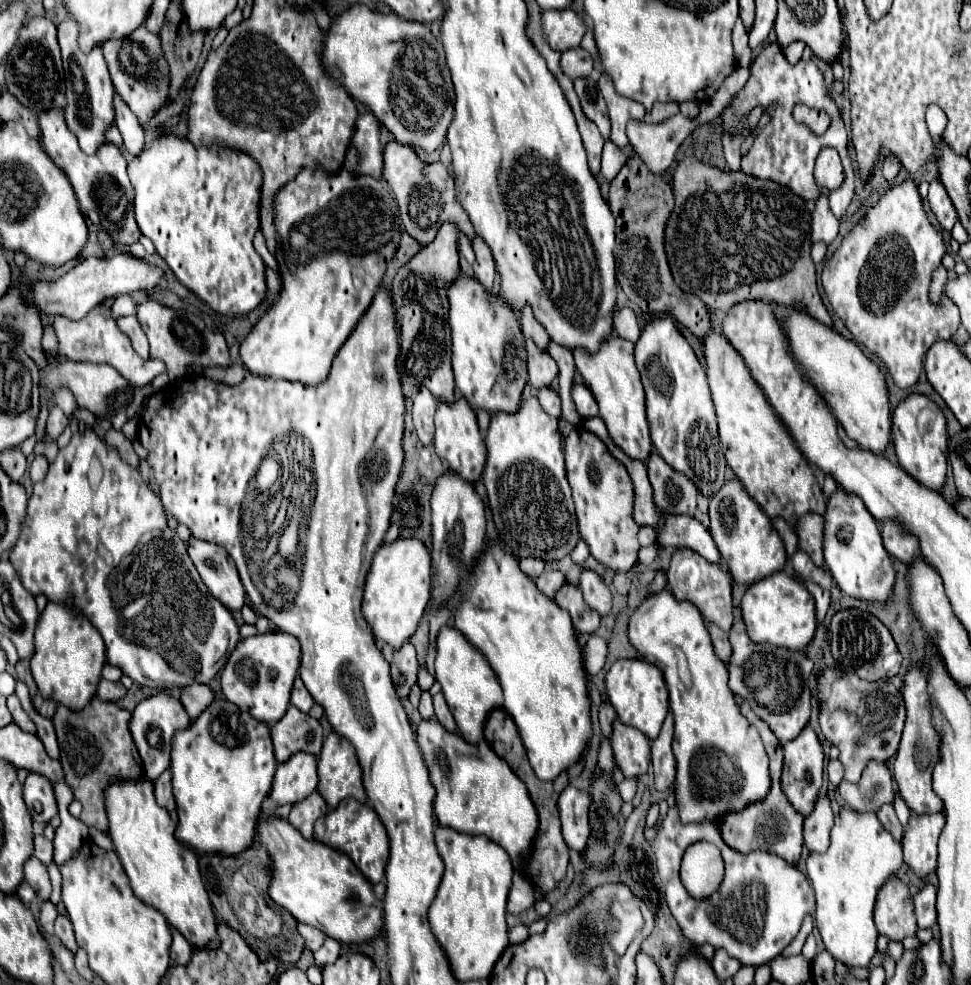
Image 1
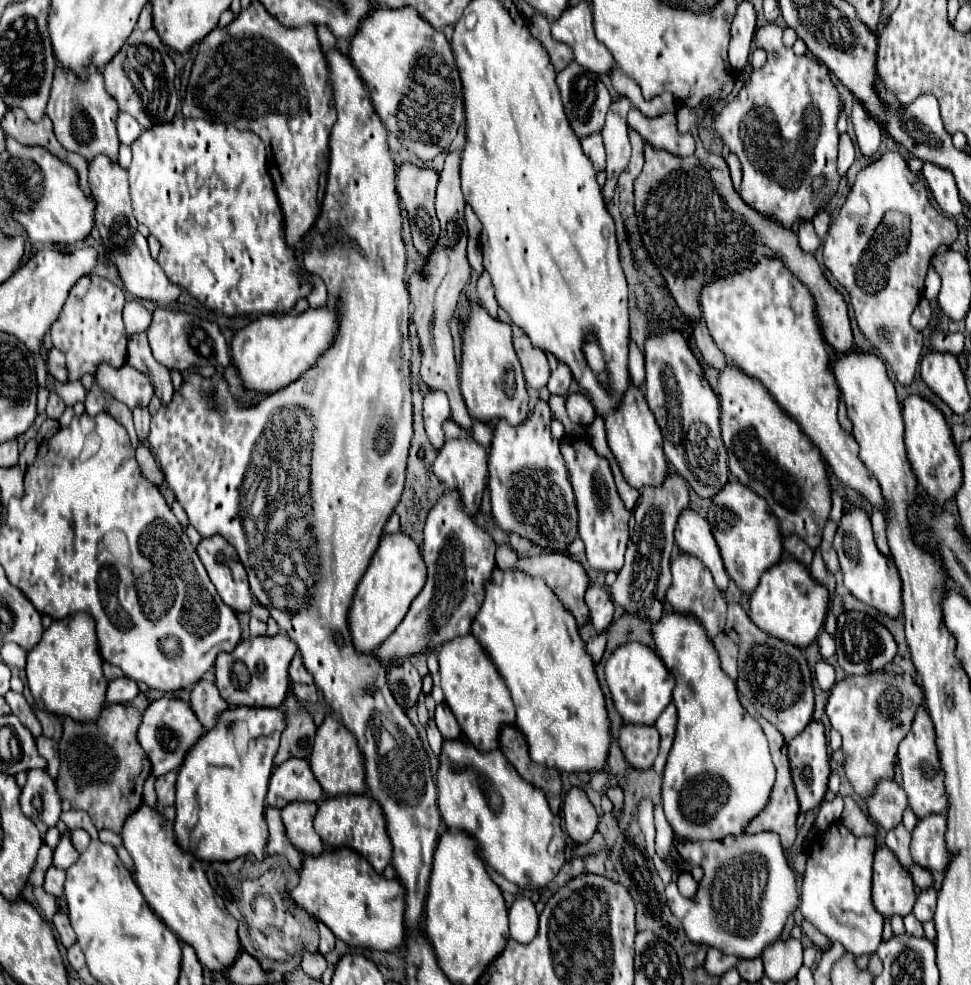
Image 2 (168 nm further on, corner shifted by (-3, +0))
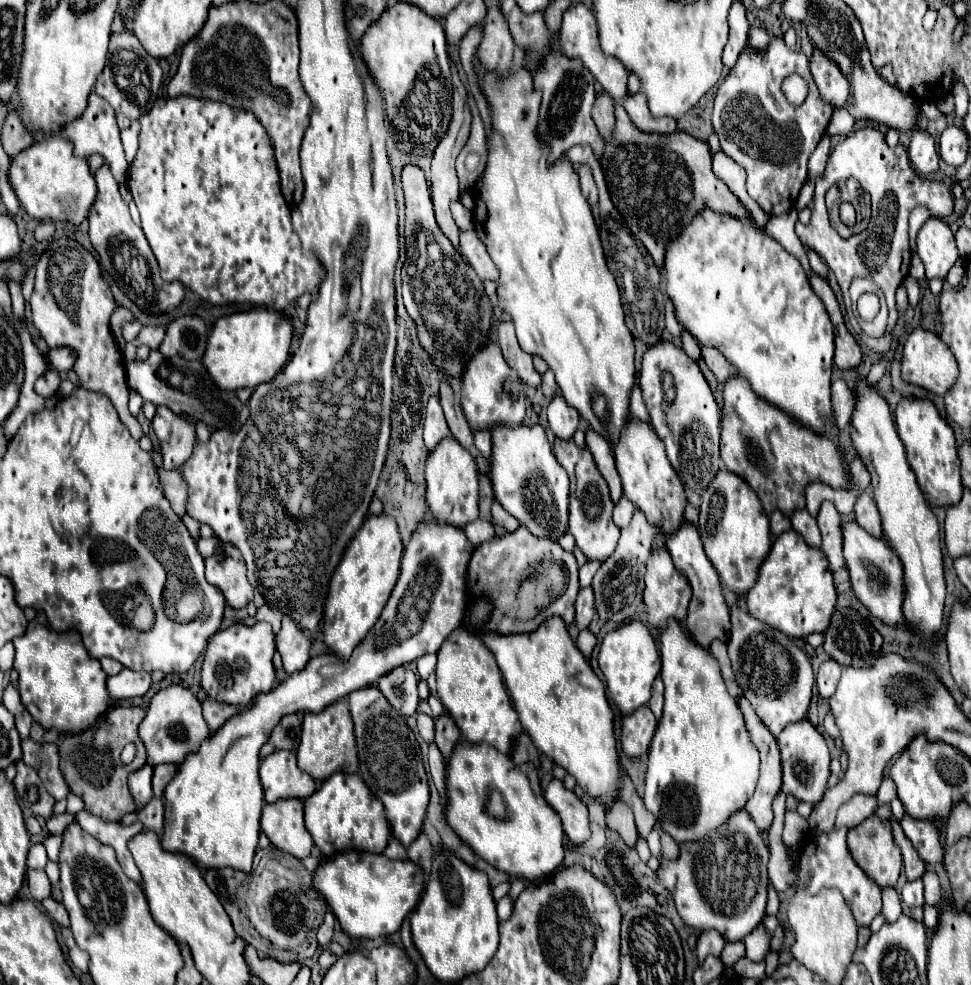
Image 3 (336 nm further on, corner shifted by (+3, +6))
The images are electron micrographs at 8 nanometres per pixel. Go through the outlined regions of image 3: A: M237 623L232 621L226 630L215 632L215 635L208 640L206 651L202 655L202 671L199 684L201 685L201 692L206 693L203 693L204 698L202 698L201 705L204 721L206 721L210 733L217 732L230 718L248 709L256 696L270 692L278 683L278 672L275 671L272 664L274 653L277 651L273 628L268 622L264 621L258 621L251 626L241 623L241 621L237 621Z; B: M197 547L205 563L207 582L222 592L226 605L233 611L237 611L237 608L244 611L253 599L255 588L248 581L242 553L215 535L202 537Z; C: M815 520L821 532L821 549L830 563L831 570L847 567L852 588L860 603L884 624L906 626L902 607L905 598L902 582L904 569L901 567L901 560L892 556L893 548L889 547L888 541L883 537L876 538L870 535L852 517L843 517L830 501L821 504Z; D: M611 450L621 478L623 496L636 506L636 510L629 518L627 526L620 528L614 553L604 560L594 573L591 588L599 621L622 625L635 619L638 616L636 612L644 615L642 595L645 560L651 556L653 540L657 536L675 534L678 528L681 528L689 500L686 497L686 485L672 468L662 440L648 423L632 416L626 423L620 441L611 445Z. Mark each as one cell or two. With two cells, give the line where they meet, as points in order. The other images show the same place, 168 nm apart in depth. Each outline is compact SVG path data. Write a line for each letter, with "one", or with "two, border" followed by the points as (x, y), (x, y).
A: two, border (204, 697), (232, 703), (243, 710)
B: one
C: two, border (847, 519), (841, 527), (842, 555), (845, 566)
D: two, border (636, 509), (648, 522), (661, 533)

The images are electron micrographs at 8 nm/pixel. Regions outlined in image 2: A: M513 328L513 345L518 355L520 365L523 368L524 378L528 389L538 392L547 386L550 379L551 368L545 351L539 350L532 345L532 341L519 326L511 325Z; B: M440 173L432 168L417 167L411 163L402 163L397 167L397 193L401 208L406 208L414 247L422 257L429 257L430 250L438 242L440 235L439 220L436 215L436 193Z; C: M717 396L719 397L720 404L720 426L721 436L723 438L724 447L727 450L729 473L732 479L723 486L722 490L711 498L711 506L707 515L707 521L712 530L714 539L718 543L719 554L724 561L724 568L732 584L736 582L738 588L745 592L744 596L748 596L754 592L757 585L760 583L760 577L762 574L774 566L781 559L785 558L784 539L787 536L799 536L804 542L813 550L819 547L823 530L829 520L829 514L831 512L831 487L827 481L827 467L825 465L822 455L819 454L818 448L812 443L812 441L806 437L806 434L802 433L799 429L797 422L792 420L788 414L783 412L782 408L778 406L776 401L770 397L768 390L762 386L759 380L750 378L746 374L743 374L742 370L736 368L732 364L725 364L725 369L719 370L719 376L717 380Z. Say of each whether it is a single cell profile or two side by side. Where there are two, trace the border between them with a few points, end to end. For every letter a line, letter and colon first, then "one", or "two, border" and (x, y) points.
A: one
B: one
C: two, border (732, 478), (747, 485), (766, 502), (784, 537)

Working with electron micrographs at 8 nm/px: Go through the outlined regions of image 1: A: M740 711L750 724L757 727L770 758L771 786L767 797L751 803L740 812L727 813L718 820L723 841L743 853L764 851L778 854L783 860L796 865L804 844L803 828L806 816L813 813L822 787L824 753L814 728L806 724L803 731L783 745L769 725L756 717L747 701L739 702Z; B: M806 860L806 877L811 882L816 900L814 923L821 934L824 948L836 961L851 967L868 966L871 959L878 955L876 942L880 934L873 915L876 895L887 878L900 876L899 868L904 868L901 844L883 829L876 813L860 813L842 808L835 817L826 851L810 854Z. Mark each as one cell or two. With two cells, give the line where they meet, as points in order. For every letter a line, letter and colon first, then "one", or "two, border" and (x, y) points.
A: two, border (782, 745), (781, 791), (805, 817)
B: one

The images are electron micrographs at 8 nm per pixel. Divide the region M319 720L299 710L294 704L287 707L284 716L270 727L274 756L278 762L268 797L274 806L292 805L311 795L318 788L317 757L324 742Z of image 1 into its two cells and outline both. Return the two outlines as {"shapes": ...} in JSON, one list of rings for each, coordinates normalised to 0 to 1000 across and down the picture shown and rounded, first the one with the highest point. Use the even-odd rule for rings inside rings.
{"shapes":[[[[299,715],[292,727],[278,738],[284,773],[291,776],[305,764],[327,769],[334,753],[333,746],[329,731]]],[[[305,764],[297,774],[286,776],[276,809],[282,818],[301,817],[327,800],[326,769]]]]}

